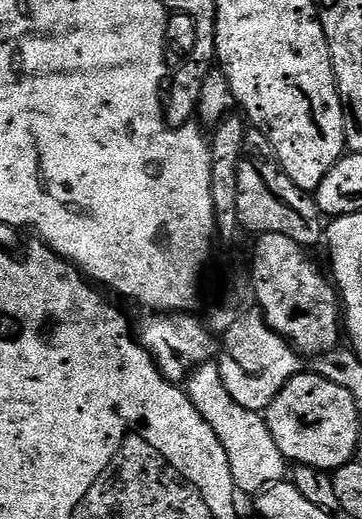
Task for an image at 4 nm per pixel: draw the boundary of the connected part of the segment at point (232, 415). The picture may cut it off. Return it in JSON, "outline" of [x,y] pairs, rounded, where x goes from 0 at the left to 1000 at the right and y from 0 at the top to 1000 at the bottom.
{"outline":[[[602,697],[555,701],[533,713],[514,730],[511,751],[544,796],[555,796],[555,803],[583,821],[588,834],[599,834],[633,881],[644,927],[663,948],[713,950],[757,931],[785,929],[798,908],[798,888],[782,879],[776,865],[765,865],[765,850],[754,850],[754,834],[743,834],[735,805],[713,792],[669,786],[633,761],[616,746]]]}

